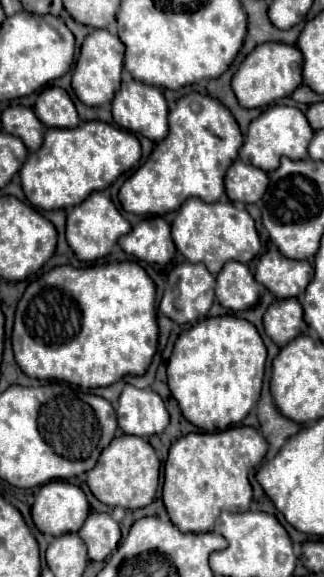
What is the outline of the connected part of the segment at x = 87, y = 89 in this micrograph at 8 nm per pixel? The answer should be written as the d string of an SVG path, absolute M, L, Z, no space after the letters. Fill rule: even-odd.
M95 29L93 33L87 35L87 39L81 45L79 61L73 71L73 91L81 103L95 107L95 105L109 103L113 99L113 93L119 89L119 83L121 83L123 53L125 53L125 47L121 45L119 37L111 35L109 31Z

